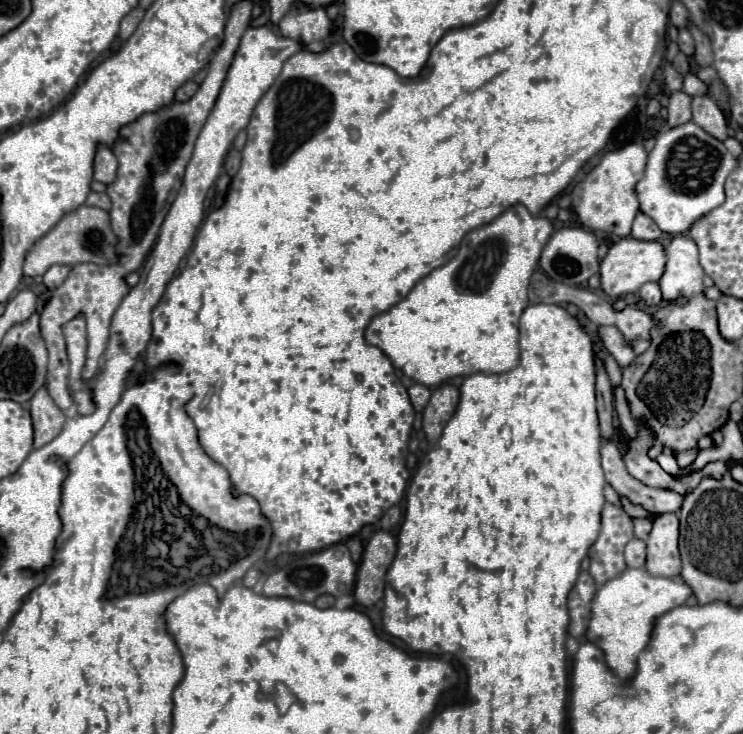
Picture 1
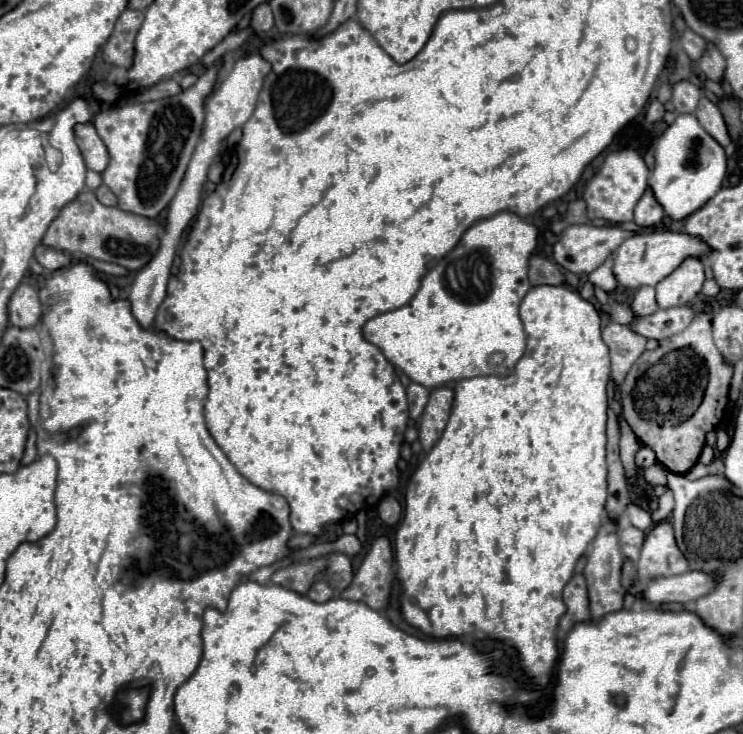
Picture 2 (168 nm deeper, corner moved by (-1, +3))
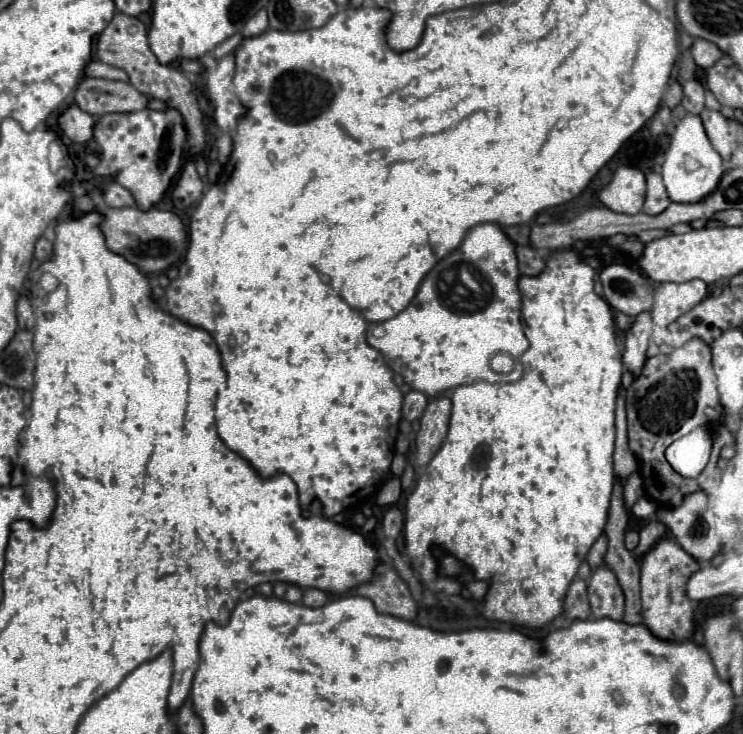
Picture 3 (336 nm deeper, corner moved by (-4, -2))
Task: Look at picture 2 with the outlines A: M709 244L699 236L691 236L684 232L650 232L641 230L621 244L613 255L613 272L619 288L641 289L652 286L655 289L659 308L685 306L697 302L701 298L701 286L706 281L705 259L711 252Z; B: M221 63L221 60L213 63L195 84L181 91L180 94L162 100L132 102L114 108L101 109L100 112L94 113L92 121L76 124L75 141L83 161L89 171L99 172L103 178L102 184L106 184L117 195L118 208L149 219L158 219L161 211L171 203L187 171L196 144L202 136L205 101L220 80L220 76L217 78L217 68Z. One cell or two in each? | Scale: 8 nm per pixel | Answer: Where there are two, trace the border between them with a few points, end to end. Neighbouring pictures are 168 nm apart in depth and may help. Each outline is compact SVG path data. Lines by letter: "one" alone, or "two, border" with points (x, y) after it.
A: two, border (704, 260), (698, 257), (687, 257), (654, 287)
B: two, border (92, 120), (92, 125), (108, 153), (108, 162), (99, 172)

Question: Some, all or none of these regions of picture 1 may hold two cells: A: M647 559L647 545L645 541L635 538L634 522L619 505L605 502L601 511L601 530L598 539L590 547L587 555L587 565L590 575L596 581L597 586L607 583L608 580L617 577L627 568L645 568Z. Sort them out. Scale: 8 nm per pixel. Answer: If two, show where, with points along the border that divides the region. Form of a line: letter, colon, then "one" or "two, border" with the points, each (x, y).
A: two, border (635, 538), (623, 549), (624, 562), (627, 567)

